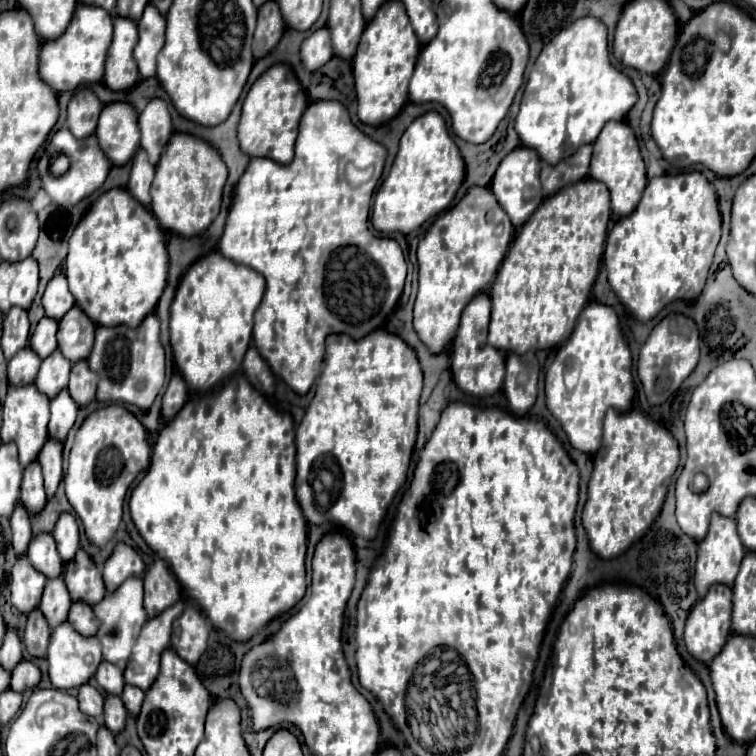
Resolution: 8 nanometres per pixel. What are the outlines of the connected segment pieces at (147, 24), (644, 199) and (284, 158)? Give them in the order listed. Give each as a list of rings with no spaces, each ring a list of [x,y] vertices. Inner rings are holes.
[[[147,4],[137,26],[139,26],[139,44],[133,56],[137,60],[141,76],[151,78],[155,76],[157,54],[165,44],[165,16],[161,16],[161,12],[153,8],[153,4]]]
[[[693,170],[677,176],[663,174],[657,178],[649,178],[649,184],[645,186],[645,192],[641,196],[641,204],[637,204],[637,212],[633,212],[633,216],[625,216],[625,220],[617,220],[609,230],[603,254],[609,284],[619,300],[631,310],[631,314],[637,320],[647,322],[657,316],[669,302],[695,300],[701,294],[719,238],[721,214],[717,194],[703,172]]]
[[[289,64],[271,66],[255,80],[243,102],[239,122],[239,142],[243,152],[249,156],[267,156],[281,164],[291,162],[299,120],[305,108],[307,108],[307,94],[299,86],[299,80],[293,74],[291,66]]]

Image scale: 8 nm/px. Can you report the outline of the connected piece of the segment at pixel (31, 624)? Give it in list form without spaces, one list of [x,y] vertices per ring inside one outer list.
[[[35,608],[29,614],[25,636],[23,636],[25,646],[27,646],[27,650],[29,650],[31,656],[45,656],[49,634],[51,634],[51,628],[49,628],[43,612],[39,608]]]

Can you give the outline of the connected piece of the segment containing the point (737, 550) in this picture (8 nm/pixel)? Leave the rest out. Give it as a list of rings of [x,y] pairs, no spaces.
[[[713,514],[711,516],[711,526],[707,536],[699,542],[699,550],[697,550],[697,566],[695,566],[695,588],[699,592],[699,596],[705,596],[705,592],[709,590],[711,584],[727,584],[731,586],[737,572],[739,572],[739,564],[745,556],[745,548],[741,548],[741,540],[737,540],[737,522],[735,518],[729,516],[721,516],[721,514]]]

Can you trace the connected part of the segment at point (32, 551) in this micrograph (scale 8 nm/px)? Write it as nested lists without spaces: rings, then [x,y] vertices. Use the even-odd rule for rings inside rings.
[[[39,532],[37,536],[33,536],[33,540],[29,542],[27,556],[29,556],[31,564],[39,572],[43,572],[47,578],[59,576],[63,572],[63,564],[57,554],[55,540],[53,540],[51,532]]]

